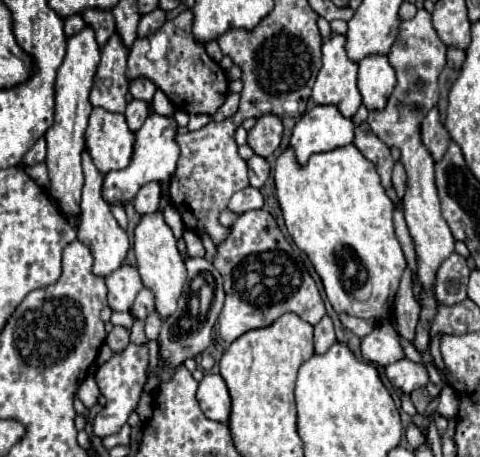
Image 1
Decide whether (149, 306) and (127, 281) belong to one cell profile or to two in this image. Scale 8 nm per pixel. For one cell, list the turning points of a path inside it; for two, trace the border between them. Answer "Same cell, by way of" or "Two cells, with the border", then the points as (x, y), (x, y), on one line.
Two cells, with the border (130, 313), (135, 298), (137, 297), (137, 294), (144, 287)

